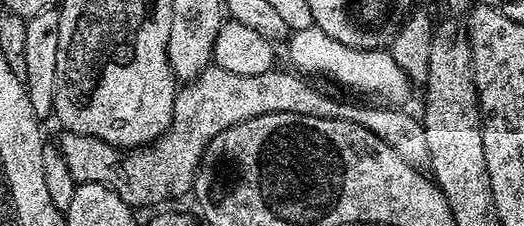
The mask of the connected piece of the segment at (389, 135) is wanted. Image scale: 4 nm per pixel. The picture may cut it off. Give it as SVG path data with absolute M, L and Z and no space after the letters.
M210 66L200 77L197 78L197 80L187 81L187 83L185 83L183 87L177 91L176 101L172 107L172 121L170 122L167 130L165 130L165 132L160 135L158 139L152 141L151 144L145 144L138 148L130 148L125 150L122 148L116 148L112 144L107 144L105 140L99 140L96 136L83 136L77 132L65 131L63 133L64 137L62 137L61 140L58 140L60 153L64 156L64 160L66 162L66 166L70 170L70 174L75 178L77 182L81 184L101 184L107 188L112 188L116 193L118 193L118 195L121 196L123 200L126 201L127 204L133 206L139 206L139 204L160 204L163 202L163 200L172 200L175 198L175 196L186 195L187 192L189 195L189 193L193 191L194 185L196 183L196 171L200 165L202 154L206 150L206 146L209 142L211 142L211 140L218 138L218 134L222 134L222 130L226 130L230 126L234 126L238 122L246 122L250 118L258 118L262 114L274 114L275 112L293 112L294 114L310 114L311 116L318 116L320 118L349 120L358 126L362 126L366 130L370 130L370 134L374 134L378 138L382 138L382 142L386 142L386 146L390 146L394 150L398 150L398 154L402 154L402 158L406 163L414 164L417 166L424 166L429 163L429 156L427 154L426 148L426 134L424 133L424 128L421 124L421 121L417 119L415 115L412 117L408 112L399 112L399 110L396 109L399 107L396 106L380 106L384 108L363 108L363 106L360 104L347 104L347 102L344 100L335 100L334 97L327 96L327 94L324 92L319 92L319 90L316 89L310 81L308 81L311 79L305 78L303 75L297 74L295 71L287 71L288 72L279 72L279 70L273 70L271 72L263 72L257 76L251 76L250 74L230 74L230 70L222 70L221 68Z

